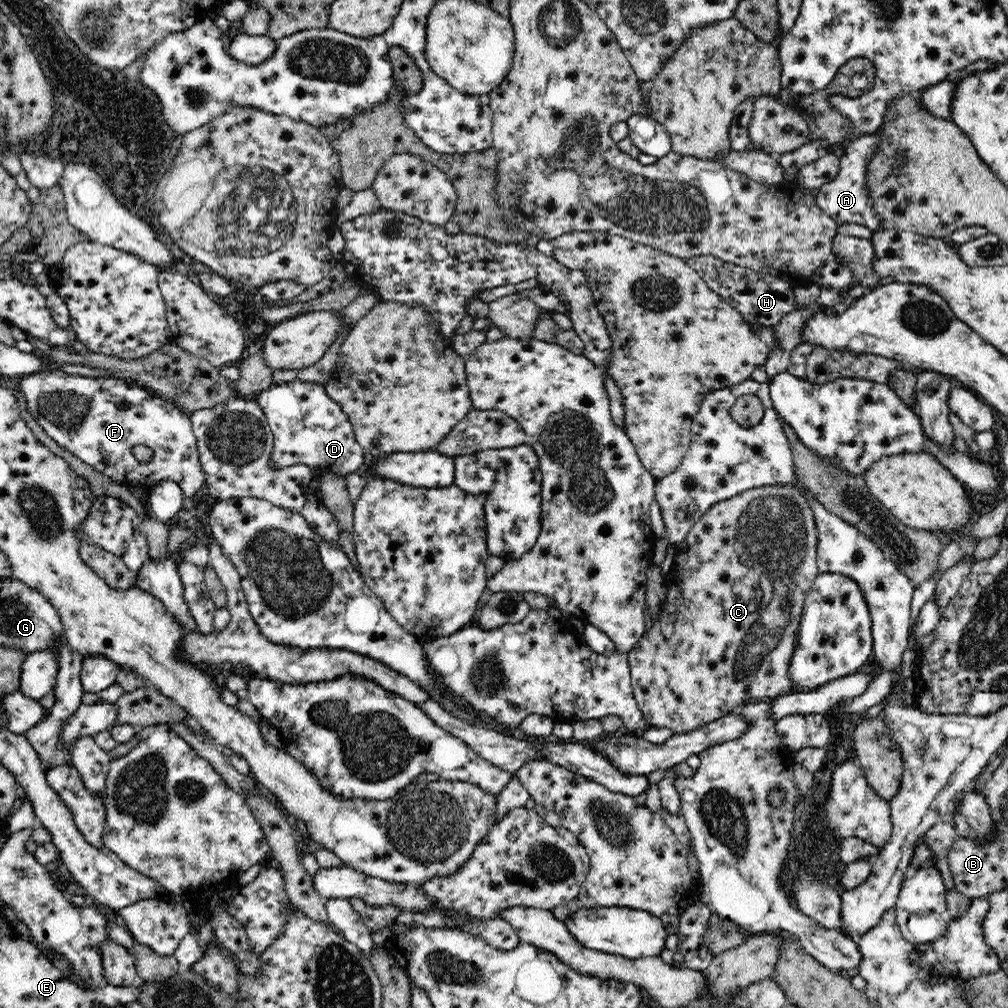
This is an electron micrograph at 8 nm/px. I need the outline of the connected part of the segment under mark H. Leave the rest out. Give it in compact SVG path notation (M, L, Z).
M712 255L694 256L686 261L700 273L700 277L714 292L722 295L724 300L738 310L749 323L760 323L772 327L778 324L786 314L795 310L793 288L785 280L724 262Z

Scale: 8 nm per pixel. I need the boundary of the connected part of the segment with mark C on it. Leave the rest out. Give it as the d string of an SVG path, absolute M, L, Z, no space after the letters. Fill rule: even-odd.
M791 484L762 486L757 489L745 490L735 497L714 503L705 513L702 513L685 539L676 545L674 566L664 571L663 579L667 588L666 602L663 606L664 613L654 621L651 629L644 632L644 636L636 642L637 646L626 653L636 703L638 703L648 726L669 729L674 735L686 734L739 711L753 700L776 698L798 691L797 685L791 680L789 669L797 646L796 640L798 640L797 632L798 626L800 626L802 606L804 606L806 595L810 592L814 579L819 574L817 536L812 509L805 497Z

